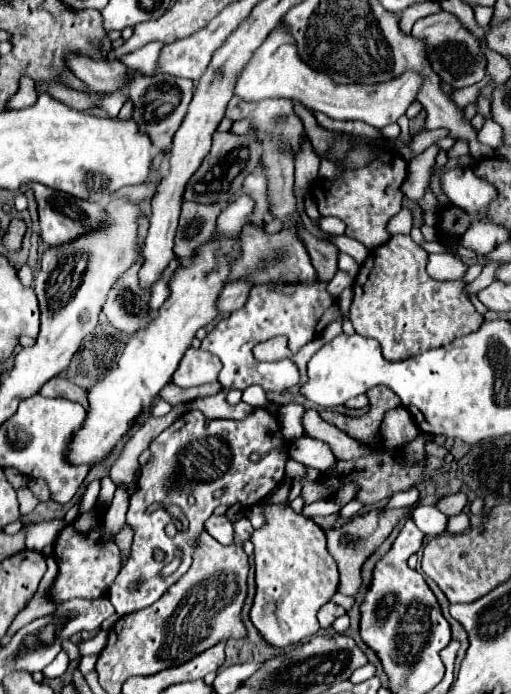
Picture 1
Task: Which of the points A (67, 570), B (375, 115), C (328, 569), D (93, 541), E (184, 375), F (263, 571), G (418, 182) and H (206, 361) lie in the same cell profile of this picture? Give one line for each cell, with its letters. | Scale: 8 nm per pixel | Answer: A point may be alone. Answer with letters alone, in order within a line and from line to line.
A D
B
C F
E H
G

